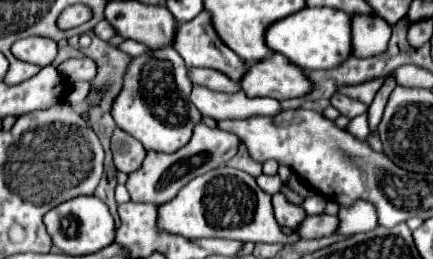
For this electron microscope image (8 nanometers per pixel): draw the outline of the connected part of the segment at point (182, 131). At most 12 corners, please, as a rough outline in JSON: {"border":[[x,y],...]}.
{"border":[[175,49],[135,57],[111,115],[175,153],[203,115]]}

